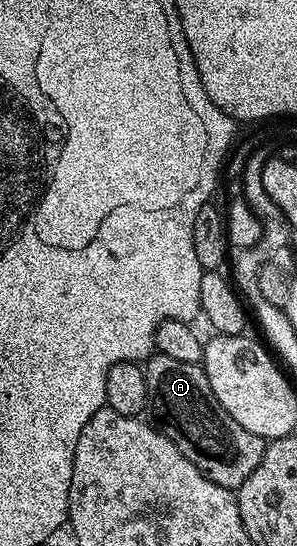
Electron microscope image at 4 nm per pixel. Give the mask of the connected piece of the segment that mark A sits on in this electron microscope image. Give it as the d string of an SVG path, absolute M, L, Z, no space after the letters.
M161 353L151 354L145 360L146 384L148 385L148 407L158 420L157 426L180 449L208 481L221 487L236 489L252 477L252 469L260 465L266 452L267 440L256 433L248 433L240 421L232 421L216 401L216 393L212 393L212 385L201 365L188 361L176 361L176 357L168 357Z

